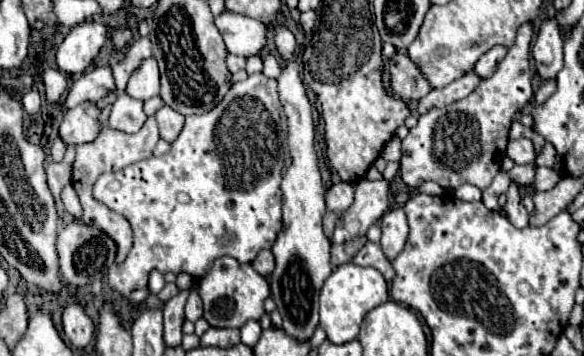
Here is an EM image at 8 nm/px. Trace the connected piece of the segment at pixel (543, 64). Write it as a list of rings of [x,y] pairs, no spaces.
[[[546,19],[540,25],[536,43],[532,47],[532,57],[540,79],[556,79],[558,71],[562,69],[562,37],[554,19]]]

